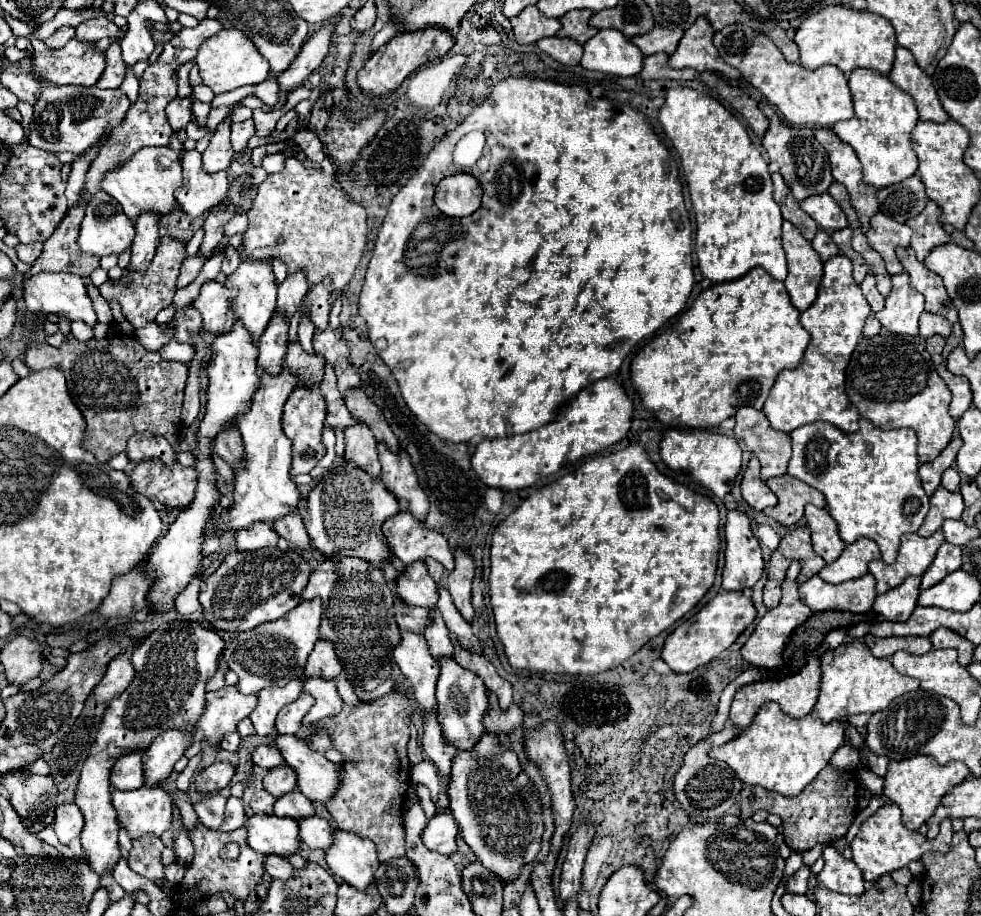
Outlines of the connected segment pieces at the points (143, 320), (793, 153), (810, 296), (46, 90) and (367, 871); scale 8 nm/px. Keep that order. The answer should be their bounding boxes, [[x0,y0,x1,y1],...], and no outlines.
[[100,237,186,329],[760,105,834,201],[782,223,822,311],[26,81,130,155],[326,831,380,889]]

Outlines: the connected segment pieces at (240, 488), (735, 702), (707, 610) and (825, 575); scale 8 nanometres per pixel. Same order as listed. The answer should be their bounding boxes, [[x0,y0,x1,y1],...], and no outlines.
[[204,367,302,537],[730,655,822,729],[662,591,756,673],[818,539,880,585]]

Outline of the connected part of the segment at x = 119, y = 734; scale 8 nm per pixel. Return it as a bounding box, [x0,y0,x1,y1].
[74,619,224,877]

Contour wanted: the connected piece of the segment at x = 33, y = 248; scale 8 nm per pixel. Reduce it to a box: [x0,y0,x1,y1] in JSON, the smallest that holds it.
[16,243,42,263]

